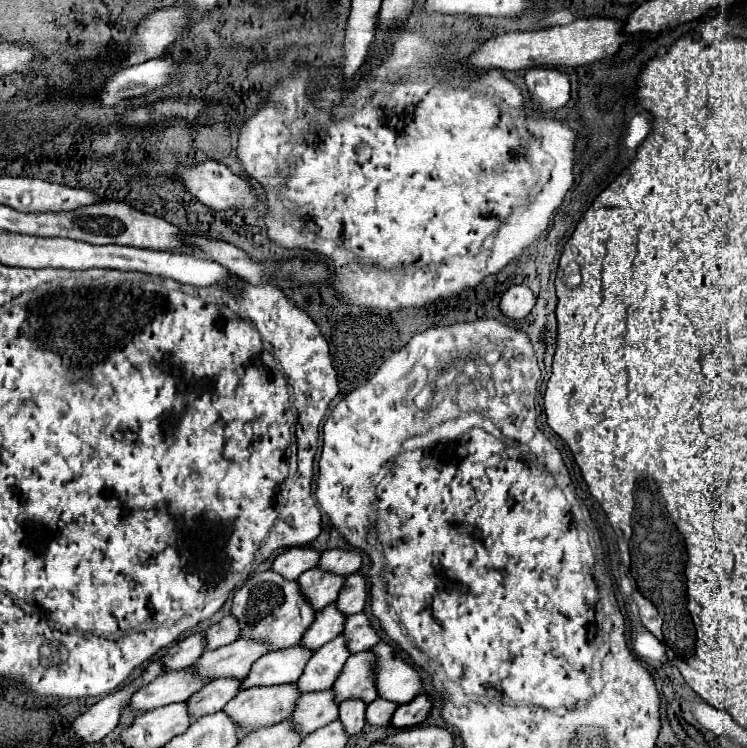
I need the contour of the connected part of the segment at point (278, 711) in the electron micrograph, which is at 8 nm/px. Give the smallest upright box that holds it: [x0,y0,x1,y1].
[224,684,300,730]

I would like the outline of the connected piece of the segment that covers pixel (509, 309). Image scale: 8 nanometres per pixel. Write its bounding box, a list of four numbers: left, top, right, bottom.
[500,286,534,320]

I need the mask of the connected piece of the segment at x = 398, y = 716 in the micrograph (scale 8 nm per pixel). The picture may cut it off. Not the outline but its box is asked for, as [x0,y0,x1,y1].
[392,694,432,728]

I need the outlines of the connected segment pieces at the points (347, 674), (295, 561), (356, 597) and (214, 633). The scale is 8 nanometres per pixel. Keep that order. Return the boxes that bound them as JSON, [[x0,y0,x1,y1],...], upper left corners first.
[[334,652,378,702],[272,548,322,580],[336,572,368,616],[206,616,240,648]]

